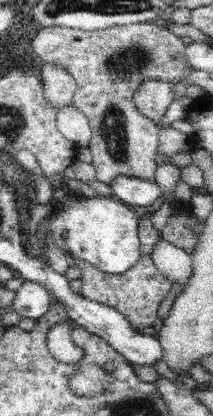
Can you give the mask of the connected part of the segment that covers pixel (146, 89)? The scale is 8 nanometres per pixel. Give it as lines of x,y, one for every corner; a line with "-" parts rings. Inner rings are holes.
148,77
142,80
134,92
134,106
158,125
164,118
169,104
175,99
170,89
172,89
172,83

